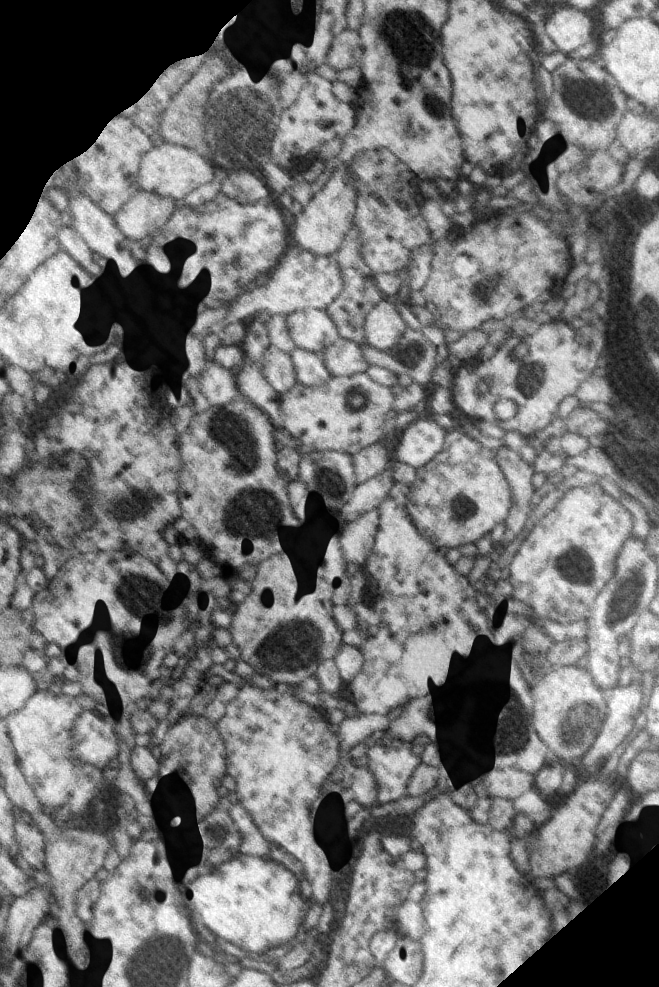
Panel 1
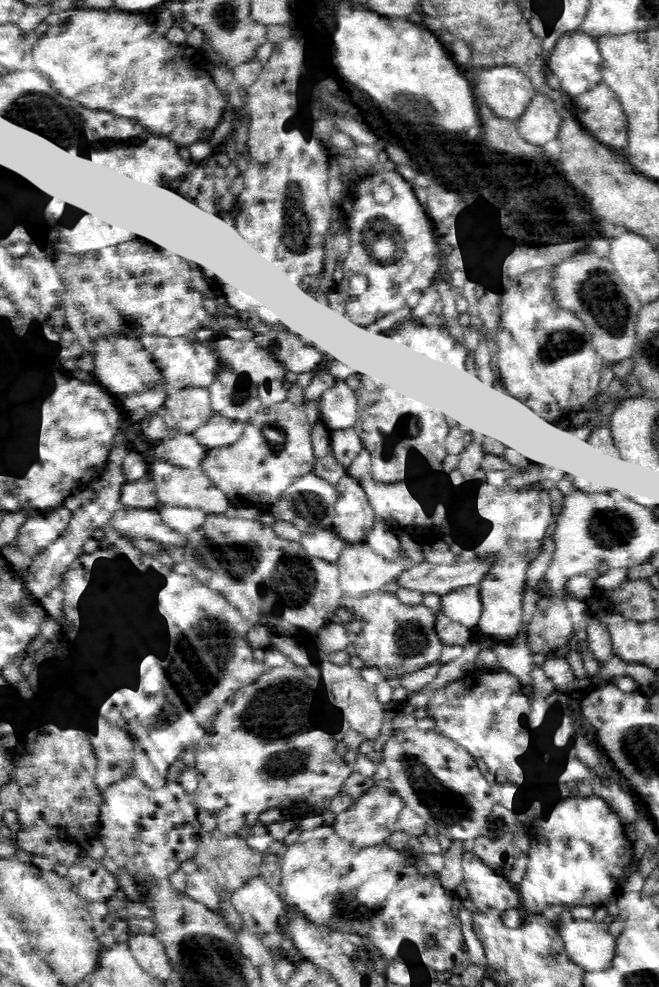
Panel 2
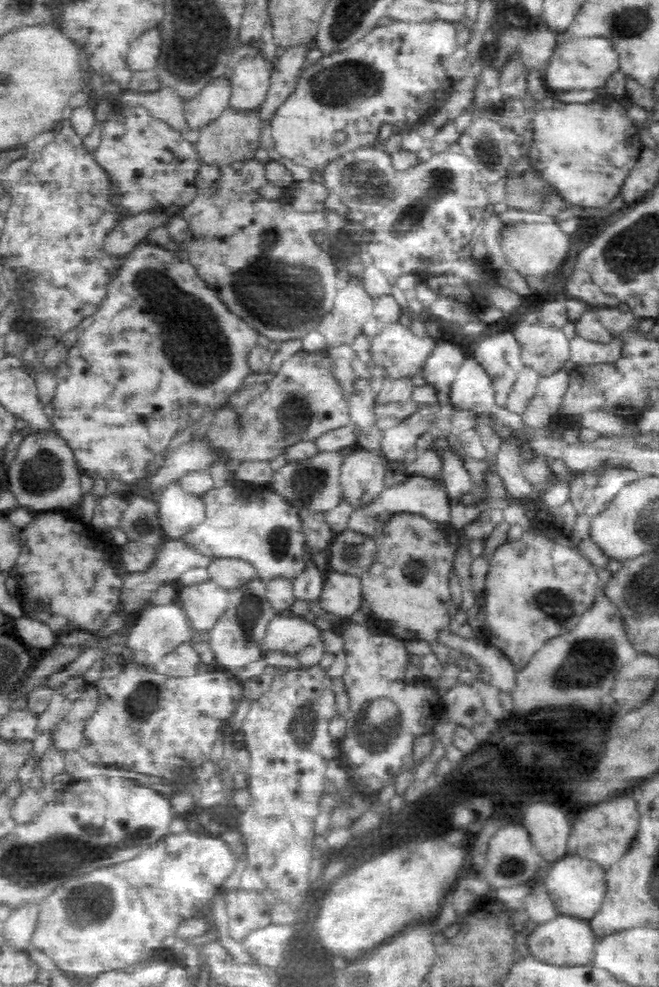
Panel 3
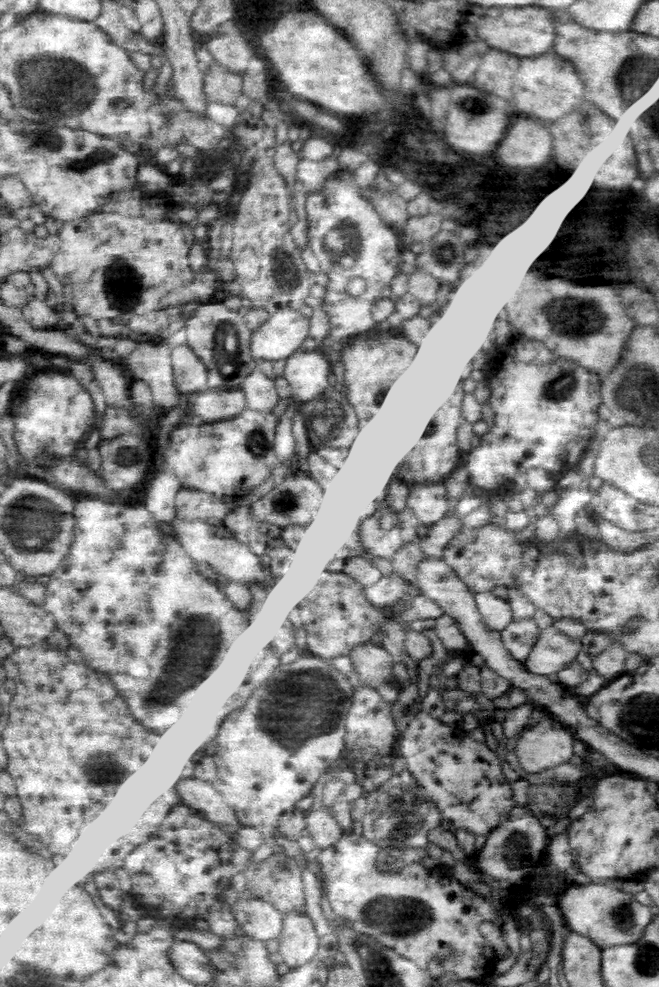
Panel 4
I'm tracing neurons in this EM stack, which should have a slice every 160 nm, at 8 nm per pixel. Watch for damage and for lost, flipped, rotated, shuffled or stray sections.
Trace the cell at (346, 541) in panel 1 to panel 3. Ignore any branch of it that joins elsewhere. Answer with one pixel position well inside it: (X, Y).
(395, 444)

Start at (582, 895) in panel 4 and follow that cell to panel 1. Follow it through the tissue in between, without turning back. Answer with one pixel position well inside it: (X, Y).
(206, 980)

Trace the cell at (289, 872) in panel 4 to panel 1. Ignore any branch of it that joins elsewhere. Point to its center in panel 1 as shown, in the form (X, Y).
(9, 630)

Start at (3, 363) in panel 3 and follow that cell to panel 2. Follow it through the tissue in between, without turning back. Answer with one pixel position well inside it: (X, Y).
(49, 565)

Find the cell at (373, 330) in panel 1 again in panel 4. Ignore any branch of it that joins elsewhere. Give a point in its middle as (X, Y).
(283, 333)

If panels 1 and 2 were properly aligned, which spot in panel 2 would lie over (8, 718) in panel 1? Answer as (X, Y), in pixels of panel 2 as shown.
(277, 898)

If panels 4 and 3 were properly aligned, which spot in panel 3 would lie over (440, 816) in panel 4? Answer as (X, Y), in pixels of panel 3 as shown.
(410, 178)

